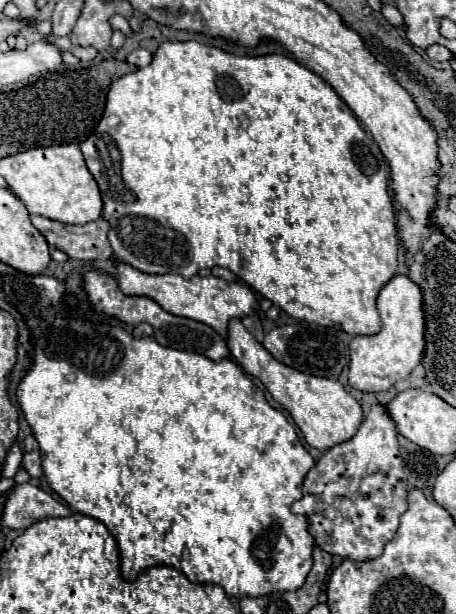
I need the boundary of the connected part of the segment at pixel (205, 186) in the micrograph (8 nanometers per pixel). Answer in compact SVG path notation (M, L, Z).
M195 40L163 42L147 68L139 68L137 72L131 72L111 84L105 114L97 130L81 144L81 152L89 172L103 192L103 218L111 226L109 242L115 260L147 274L179 274L183 278L195 276L201 268L223 266L295 320L315 322L321 326L339 324L347 334L377 334L381 330L375 300L381 288L397 272L399 250L393 204L387 192L387 162L373 138L365 134L355 114L347 104L343 104L337 92L321 76L299 62L283 54L243 58Z

